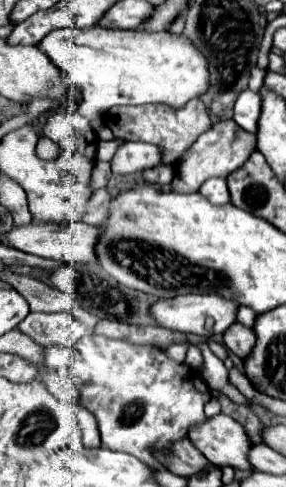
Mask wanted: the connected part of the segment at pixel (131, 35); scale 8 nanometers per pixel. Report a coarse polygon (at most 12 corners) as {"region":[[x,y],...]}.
{"region":[[54,29],[38,47],[82,91],[180,109],[208,59],[168,29]]}

